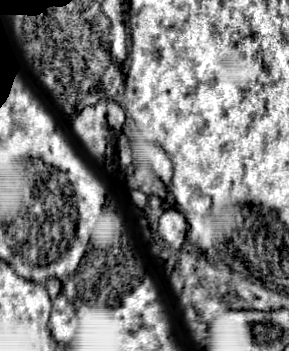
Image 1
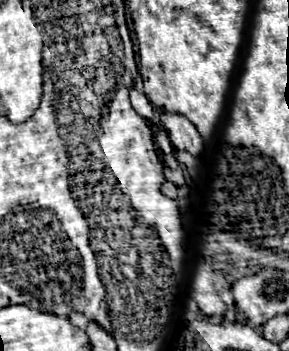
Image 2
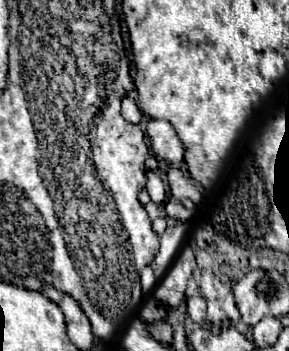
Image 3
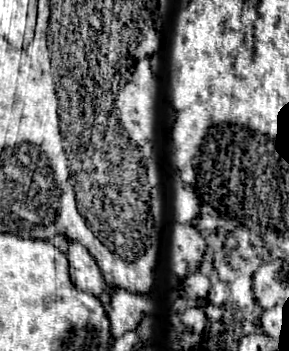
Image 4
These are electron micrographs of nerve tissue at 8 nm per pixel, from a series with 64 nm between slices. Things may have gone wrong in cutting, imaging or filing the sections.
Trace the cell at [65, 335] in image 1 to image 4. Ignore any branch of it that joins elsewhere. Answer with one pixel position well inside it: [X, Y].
[84, 266]

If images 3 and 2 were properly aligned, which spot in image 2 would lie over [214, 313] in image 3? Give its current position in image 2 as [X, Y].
[212, 307]

